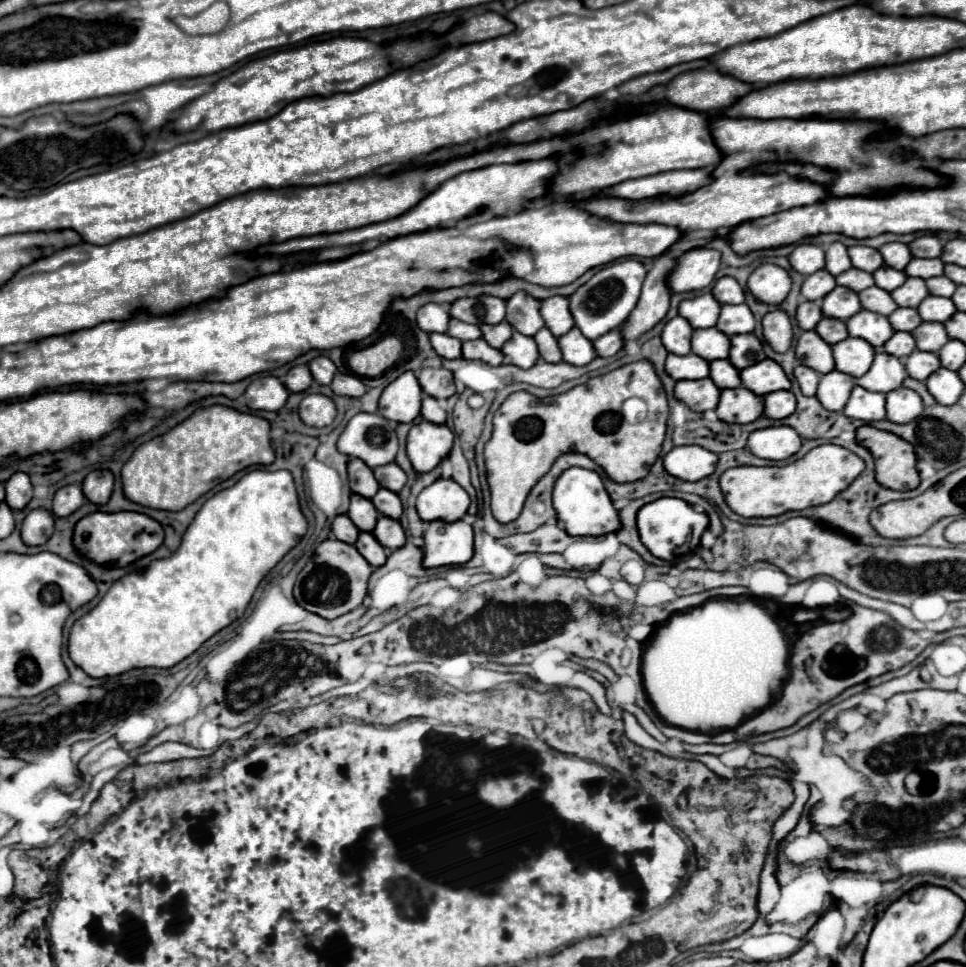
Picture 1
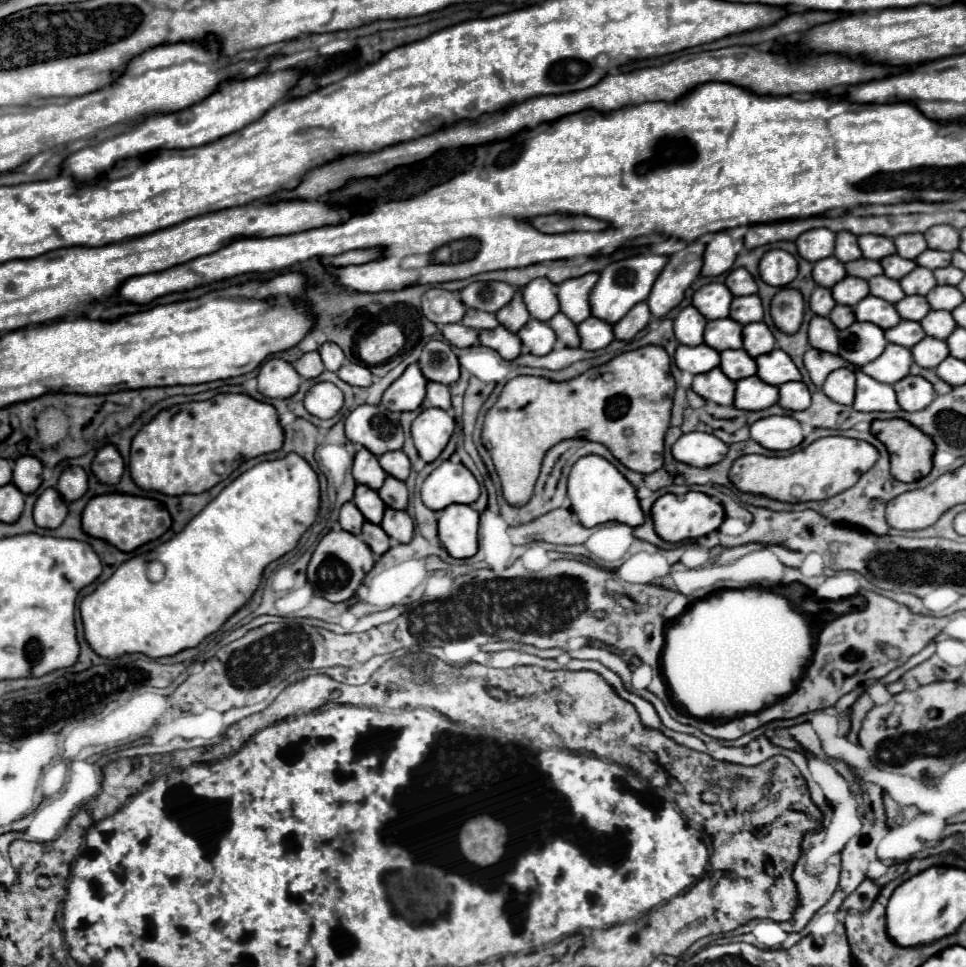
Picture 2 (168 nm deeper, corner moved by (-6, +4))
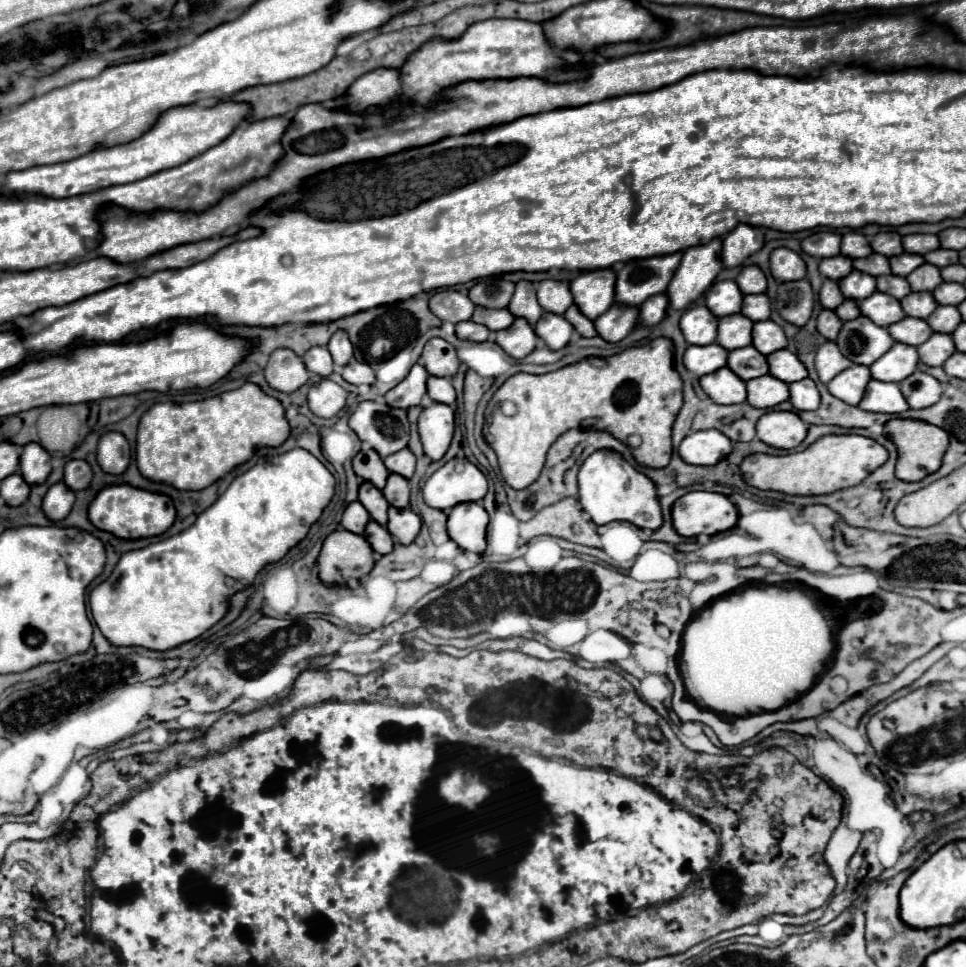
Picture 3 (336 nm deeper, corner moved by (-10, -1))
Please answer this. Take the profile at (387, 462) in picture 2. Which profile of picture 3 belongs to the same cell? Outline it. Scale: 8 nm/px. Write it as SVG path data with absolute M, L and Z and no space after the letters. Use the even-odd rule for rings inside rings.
M409 448L399 450L399 454L389 454L387 458L383 458L383 462L389 472L401 474L403 478L411 478L415 472L415 456Z

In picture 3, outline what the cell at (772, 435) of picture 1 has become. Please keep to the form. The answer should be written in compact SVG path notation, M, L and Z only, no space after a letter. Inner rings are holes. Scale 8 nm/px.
M767 412L757 422L757 438L775 448L791 450L807 436L807 424L795 412Z

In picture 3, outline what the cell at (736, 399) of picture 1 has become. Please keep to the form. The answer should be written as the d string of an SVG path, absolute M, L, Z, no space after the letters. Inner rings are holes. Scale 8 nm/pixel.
M765 374L765 376L759 376L759 378L753 378L751 382L747 382L747 402L755 408L773 408L777 406L779 402L787 400L789 398L789 386L771 376L771 374Z

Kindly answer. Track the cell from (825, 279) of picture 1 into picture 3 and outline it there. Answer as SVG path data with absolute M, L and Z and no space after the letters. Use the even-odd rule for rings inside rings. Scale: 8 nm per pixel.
M839 254L839 256L833 256L833 258L823 258L819 262L819 272L825 276L825 278L831 278L831 280L841 280L845 278L849 272L853 270L853 260Z

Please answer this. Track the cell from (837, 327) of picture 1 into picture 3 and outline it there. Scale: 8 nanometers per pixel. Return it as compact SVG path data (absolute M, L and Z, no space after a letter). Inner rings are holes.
M847 298L847 300L845 300L845 302L843 302L835 312L837 312L837 316L839 316L843 322L853 320L853 318L857 318L857 316L861 314L857 300L851 300L851 298Z

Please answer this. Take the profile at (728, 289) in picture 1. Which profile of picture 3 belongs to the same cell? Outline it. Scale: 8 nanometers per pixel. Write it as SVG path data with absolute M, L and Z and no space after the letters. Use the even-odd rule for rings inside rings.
M745 266L739 276L737 276L737 284L741 288L743 294L759 294L759 292L765 292L767 288L767 278L765 274L761 272L759 266Z

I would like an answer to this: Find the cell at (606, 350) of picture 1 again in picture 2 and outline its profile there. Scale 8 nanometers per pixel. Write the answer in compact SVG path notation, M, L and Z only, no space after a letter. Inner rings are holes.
M647 303L635 305L619 323L613 325L615 339L619 339L619 341L629 341L629 339L633 339L641 329L647 327L649 321L651 321L651 313L649 313Z

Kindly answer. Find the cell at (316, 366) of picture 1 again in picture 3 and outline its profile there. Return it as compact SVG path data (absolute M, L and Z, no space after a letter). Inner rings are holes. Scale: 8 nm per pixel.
M345 330L335 332L331 336L327 348L329 348L331 356L333 356L333 362L339 364L339 366L345 366L351 360L351 356L353 356L353 344L351 344L351 340L349 340Z

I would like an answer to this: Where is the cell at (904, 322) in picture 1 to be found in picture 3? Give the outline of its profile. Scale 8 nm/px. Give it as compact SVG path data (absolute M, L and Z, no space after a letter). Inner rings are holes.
M911 292L907 298L901 300L901 306L907 316L925 320L937 308L937 302L931 292Z

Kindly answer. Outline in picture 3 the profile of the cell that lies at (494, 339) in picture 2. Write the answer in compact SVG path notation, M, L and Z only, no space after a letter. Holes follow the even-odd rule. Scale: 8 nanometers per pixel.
M515 318L515 322L505 328L505 330L499 330L497 332L497 340L495 340L509 356L521 360L525 358L527 354L531 354L531 350L537 348L539 344L539 338L533 330L533 326L525 320L525 318Z

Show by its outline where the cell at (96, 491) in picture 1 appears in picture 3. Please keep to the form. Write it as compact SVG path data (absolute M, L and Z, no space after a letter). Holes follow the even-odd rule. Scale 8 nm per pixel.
M107 432L99 438L97 446L97 462L109 474L121 474L129 466L131 448L123 434Z

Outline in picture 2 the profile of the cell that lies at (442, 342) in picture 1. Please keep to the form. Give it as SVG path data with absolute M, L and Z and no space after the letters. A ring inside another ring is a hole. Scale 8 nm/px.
M453 323L453 325L443 325L441 329L443 337L453 345L453 347L471 347L471 345L477 345L477 331L475 329L469 329L469 327L463 327L461 323Z

